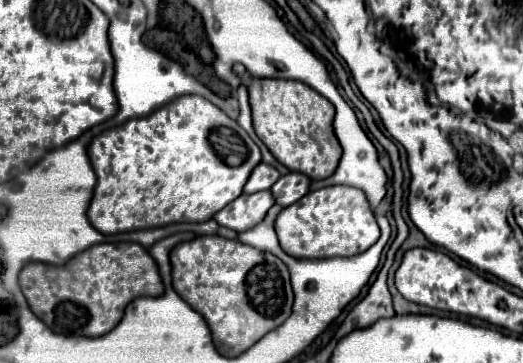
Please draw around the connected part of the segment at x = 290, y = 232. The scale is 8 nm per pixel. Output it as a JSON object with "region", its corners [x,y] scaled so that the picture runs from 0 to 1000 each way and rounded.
{"region":[[[639,510],[597,526],[585,548],[547,570],[528,603],[528,642],[535,680],[566,713],[623,713],[623,708],[677,708],[707,686],[723,653],[727,625],[688,521]]]}

